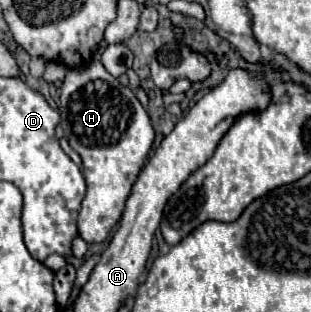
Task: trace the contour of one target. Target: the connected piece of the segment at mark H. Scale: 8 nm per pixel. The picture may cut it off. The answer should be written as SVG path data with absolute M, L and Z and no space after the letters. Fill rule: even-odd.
M91 61L83 69L67 67L59 115L65 139L83 159L81 173L87 183L87 195L77 217L79 237L87 243L103 243L125 211L125 201L147 161L155 131L135 93L109 75L99 61Z

